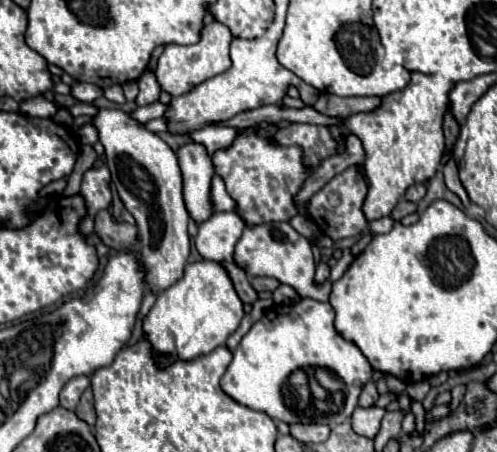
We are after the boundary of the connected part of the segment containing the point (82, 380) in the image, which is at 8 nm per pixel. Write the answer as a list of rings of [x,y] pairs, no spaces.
[[[74,377],[74,379],[70,379],[70,381],[64,385],[62,393],[60,393],[60,405],[62,405],[64,409],[70,409],[70,411],[72,411],[72,409],[78,405],[80,395],[82,395],[82,391],[84,391],[88,385],[90,385],[90,379],[88,379],[88,377]]]

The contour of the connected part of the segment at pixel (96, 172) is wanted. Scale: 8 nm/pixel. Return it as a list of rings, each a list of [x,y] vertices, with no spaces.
[[[92,167],[84,173],[82,177],[82,189],[80,189],[86,207],[88,207],[88,217],[80,223],[80,231],[84,235],[92,233],[94,227],[94,215],[100,209],[106,209],[112,201],[112,191],[110,191],[110,171],[108,167]]]

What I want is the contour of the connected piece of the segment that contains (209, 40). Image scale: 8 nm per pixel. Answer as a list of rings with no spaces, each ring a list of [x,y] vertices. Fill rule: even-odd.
[[[212,21],[200,29],[198,43],[192,43],[192,45],[170,43],[170,45],[166,45],[158,59],[158,65],[156,65],[156,79],[160,83],[160,89],[170,93],[172,97],[178,97],[178,95],[188,93],[202,81],[226,71],[228,67],[232,67],[230,43],[232,43],[230,29],[218,21]]]

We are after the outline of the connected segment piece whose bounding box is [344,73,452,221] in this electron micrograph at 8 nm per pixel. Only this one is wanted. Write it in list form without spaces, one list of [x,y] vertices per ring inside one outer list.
[[[412,73],[410,83],[396,93],[390,93],[382,99],[382,107],[372,113],[356,113],[344,119],[344,127],[350,133],[356,133],[362,139],[362,145],[366,149],[366,161],[364,171],[368,177],[368,195],[364,199],[364,217],[366,221],[376,221],[380,217],[386,217],[396,207],[398,199],[404,197],[406,189],[414,183],[426,183],[436,173],[442,155],[444,155],[444,133],[442,133],[442,117],[448,109],[448,91],[452,83],[438,75],[424,75],[424,73]]]

